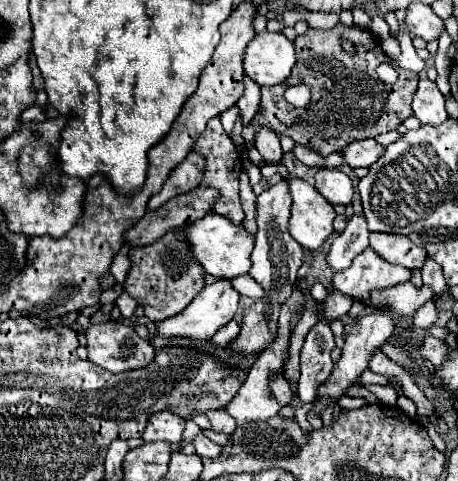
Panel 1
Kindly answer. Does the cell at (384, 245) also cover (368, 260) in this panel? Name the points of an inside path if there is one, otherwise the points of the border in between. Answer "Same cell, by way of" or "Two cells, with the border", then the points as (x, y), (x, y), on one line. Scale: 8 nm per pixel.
Two cells, with the border (369, 247), (374, 249), (377, 255), (380, 255), (386, 262), (408, 267), (412, 270)

